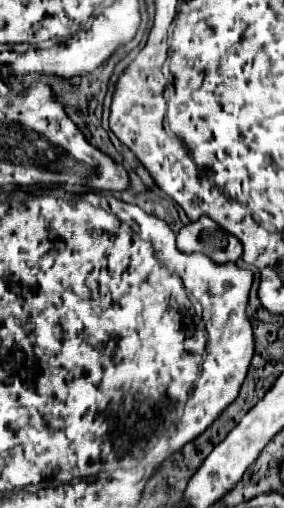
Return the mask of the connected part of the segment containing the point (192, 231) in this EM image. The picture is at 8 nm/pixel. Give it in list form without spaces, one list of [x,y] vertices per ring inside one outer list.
[[[202,216],[200,220],[184,226],[178,232],[176,244],[186,254],[202,252],[220,264],[236,262],[242,256],[240,240],[236,236],[228,234],[226,230],[222,230],[220,226],[218,226],[218,234],[216,234],[216,222],[208,216]]]

